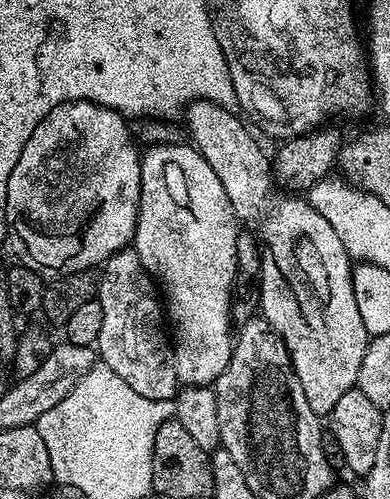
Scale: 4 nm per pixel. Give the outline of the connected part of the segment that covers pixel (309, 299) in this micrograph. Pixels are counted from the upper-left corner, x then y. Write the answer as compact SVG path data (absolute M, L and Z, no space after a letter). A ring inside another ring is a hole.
M192 100L185 109L190 143L213 166L213 174L225 186L225 195L235 211L235 219L247 232L254 234L260 245L259 307L264 320L268 320L275 333L285 342L291 355L291 365L305 390L309 410L321 418L330 417L333 406L348 390L356 387L361 374L361 358L365 358L369 339L361 314L357 314L357 300L353 298L351 274L353 261L348 256L337 230L313 210L306 199L273 187L273 164L263 148L251 137L251 132L238 119L236 113L208 100Z

